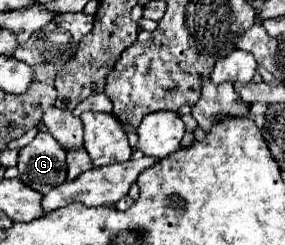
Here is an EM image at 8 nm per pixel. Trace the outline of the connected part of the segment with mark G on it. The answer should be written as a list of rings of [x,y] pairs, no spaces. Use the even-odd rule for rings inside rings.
[[[39,132],[31,144],[21,148],[19,178],[33,190],[47,194],[65,182],[65,150],[49,132]]]

